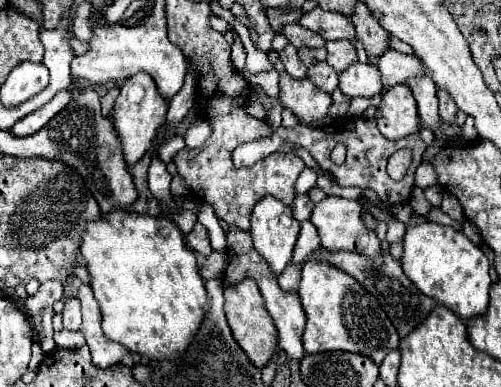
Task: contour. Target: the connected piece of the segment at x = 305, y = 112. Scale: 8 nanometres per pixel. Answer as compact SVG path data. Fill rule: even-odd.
M288 74L280 76L280 100L284 108L290 108L302 124L318 124L324 126L332 122L328 110L332 106L332 96L318 86L314 86L308 78L294 80Z

